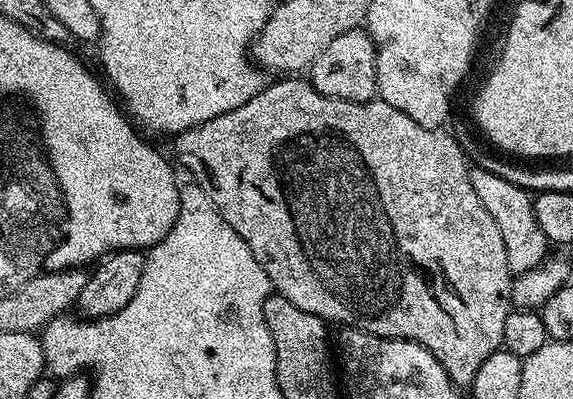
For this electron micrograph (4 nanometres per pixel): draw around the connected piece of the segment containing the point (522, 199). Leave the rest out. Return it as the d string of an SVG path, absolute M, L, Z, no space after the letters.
M470 166L471 189L475 189L479 201L483 201L483 209L491 213L491 221L499 225L503 246L507 248L507 265L514 276L519 276L542 263L550 254L551 244L543 229L539 229L539 221L535 221L533 195L519 185L511 185L511 181L499 177L497 171L485 167Z

